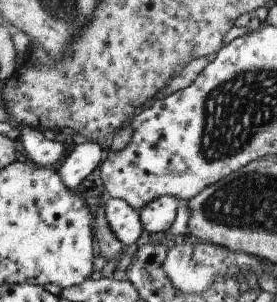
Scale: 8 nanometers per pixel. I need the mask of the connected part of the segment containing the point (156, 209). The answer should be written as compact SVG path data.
M162 194L152 199L143 208L140 208L139 216L143 228L149 233L164 233L172 227L176 219L176 209L181 201L171 194Z

